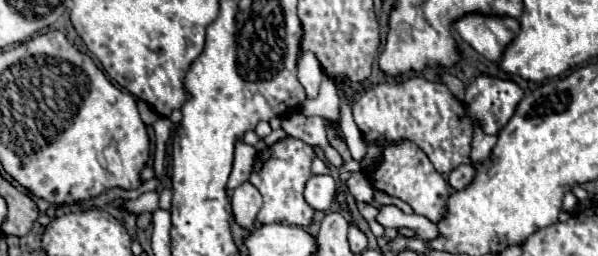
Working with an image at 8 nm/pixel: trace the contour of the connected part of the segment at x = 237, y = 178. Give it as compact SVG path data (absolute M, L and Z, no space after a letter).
M243 140L235 144L235 162L233 162L233 170L227 182L229 190L235 190L237 186L241 186L243 182L249 180L249 174L253 170L253 160L255 160L255 150L253 146L245 144Z

